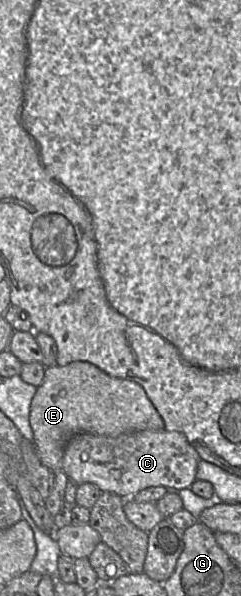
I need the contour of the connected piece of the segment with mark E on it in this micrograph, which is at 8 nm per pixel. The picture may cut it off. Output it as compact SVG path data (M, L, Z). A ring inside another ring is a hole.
M74 361L66 366L46 366L42 384L31 401L30 424L41 463L52 471L63 469L64 450L69 440L81 433L116 437L143 430L161 431L164 421L138 383L112 377L89 362Z

